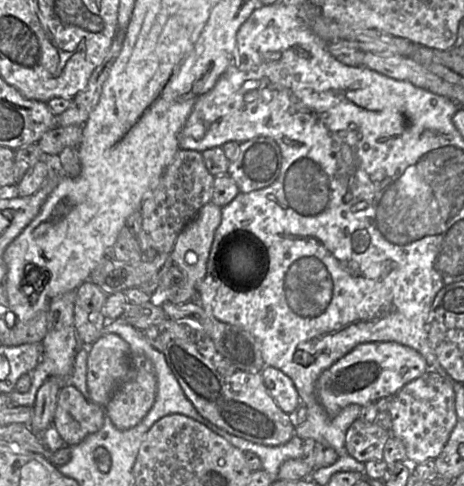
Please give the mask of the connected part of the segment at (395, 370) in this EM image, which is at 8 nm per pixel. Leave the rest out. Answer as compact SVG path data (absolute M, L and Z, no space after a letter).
M369 342L357 345L331 367L323 371L316 382L318 401L329 416L336 416L343 408L351 404L365 406L386 396L394 396L407 383L421 377L428 371L425 358L415 349L397 342Z

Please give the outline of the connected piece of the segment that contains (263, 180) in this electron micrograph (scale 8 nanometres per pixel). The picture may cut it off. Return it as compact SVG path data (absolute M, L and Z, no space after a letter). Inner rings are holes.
M259 136L240 143L237 158L230 161L227 174L240 192L251 192L271 185L279 176L282 154L278 144Z

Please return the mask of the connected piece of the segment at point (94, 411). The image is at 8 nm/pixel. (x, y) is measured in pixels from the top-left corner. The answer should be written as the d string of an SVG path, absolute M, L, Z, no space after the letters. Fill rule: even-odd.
M64 383L57 398L57 406L52 425L67 446L82 442L88 435L98 432L104 424L105 410L91 400L87 400L72 384Z

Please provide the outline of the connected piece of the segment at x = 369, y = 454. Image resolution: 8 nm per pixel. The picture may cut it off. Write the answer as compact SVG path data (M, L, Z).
M356 419L346 433L345 448L348 454L357 461L366 463L371 460L382 460L386 442L391 432L377 423Z

